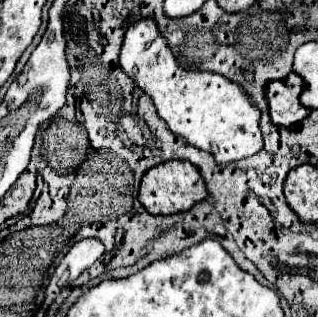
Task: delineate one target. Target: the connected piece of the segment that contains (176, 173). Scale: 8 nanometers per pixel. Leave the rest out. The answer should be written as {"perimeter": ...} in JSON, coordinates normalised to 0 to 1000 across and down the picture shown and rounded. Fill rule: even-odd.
{"perimeter":[[[528,505],[472,530],[440,580],[440,637],[472,675],[553,675],[597,662],[616,637],[648,625],[648,587],[623,530],[597,511]]]}

